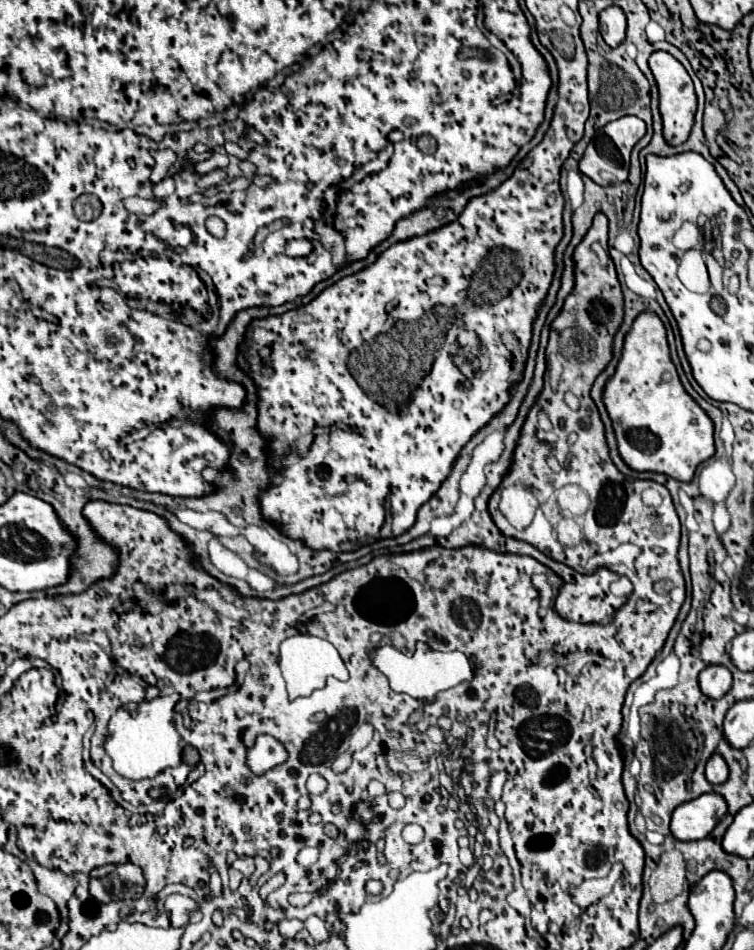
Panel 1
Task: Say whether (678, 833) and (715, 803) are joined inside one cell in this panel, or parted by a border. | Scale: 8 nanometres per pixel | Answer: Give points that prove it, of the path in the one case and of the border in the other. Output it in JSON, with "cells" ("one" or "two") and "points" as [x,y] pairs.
{"cells":"one","points":[[698,818]]}

